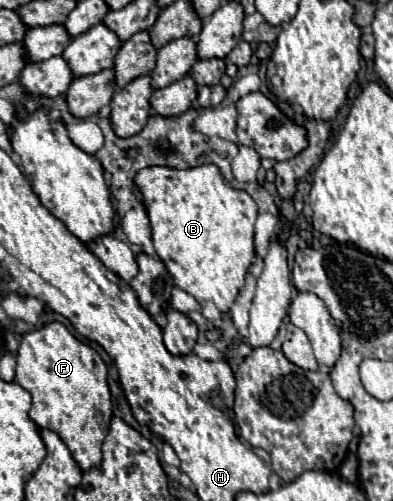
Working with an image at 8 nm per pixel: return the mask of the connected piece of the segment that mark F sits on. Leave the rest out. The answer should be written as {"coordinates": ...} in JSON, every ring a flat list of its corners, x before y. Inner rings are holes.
{"coordinates":[[48,323,42,329,22,337,16,359,16,383,32,395,30,419,40,429,54,431,66,443,82,471,98,467,98,463,102,463,102,441,110,429,112,419,112,397,106,383,106,365,102,357,90,345,82,345,62,323]]}

